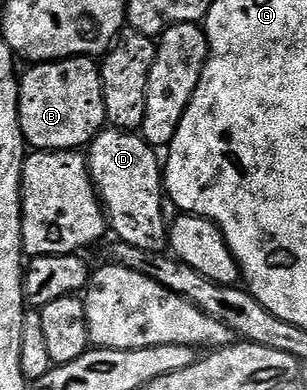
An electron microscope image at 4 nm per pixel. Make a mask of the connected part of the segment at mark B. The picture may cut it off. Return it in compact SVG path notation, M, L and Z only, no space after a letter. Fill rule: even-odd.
M55 59L28 69L19 79L19 125L26 144L39 151L72 151L92 143L107 123L98 60Z

